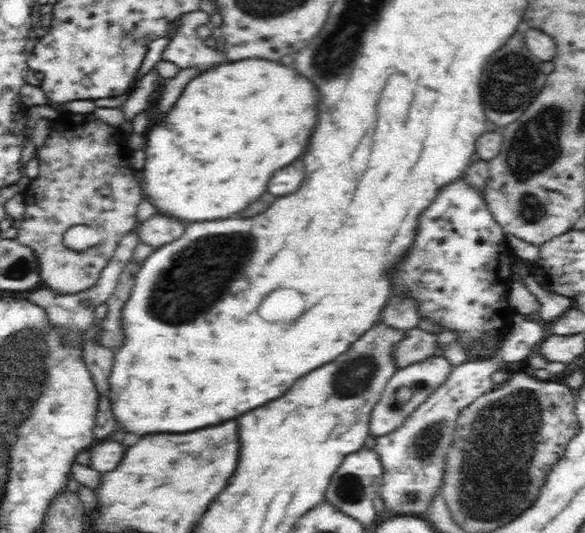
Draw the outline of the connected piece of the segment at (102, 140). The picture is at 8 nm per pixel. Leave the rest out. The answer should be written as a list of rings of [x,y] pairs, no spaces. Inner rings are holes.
[[[92,113],[67,114],[61,123],[54,125],[47,139],[38,149],[39,173],[33,178],[24,192],[25,214],[18,224],[18,243],[34,251],[41,278],[41,285],[58,293],[74,294],[97,283],[102,269],[112,258],[117,244],[124,234],[134,231],[139,222],[135,212],[143,200],[141,188],[136,178],[136,170],[130,164],[132,150],[126,141],[126,133],[119,128],[108,126]],[[80,224],[98,225],[105,233],[100,246],[74,252],[66,248],[63,234],[71,227]]]

